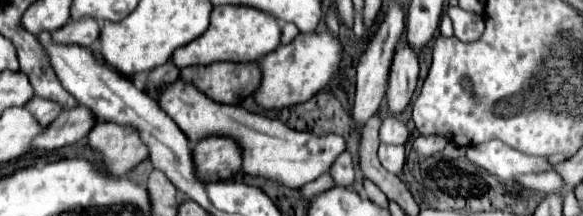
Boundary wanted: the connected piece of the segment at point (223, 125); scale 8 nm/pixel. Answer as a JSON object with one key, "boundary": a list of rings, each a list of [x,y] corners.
{"boundary":[[[177,79],[159,89],[155,97],[161,111],[165,111],[189,137],[189,141],[199,141],[207,135],[229,135],[243,147],[243,171],[253,177],[265,177],[277,181],[289,189],[299,189],[305,183],[315,181],[331,169],[335,159],[347,151],[347,143],[341,135],[313,135],[309,131],[295,131],[277,119],[269,119],[257,113],[249,113],[237,105],[217,103],[205,93],[201,93],[193,83]]]}

